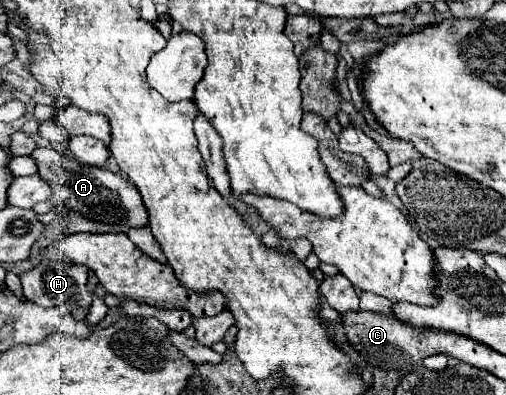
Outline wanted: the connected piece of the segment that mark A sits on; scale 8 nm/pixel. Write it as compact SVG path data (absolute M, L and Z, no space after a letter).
M38 147L36 151L32 151L30 157L38 165L36 173L52 187L54 195L60 195L62 205L104 223L124 223L128 227L142 227L148 223L146 207L142 203L140 193L130 181L122 179L120 175L108 169L82 165L74 157L64 157L50 147Z

